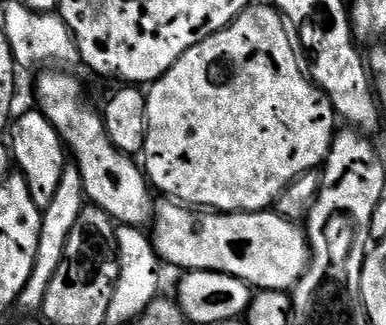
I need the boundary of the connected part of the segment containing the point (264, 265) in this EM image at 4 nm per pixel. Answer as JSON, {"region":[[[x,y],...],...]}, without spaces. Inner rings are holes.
{"region":[[[162,198],[154,205],[154,218],[152,221],[152,239],[154,249],[162,257],[167,265],[179,264],[182,270],[186,272],[219,272],[228,274],[243,280],[254,290],[292,290],[298,285],[299,278],[306,273],[308,267],[308,241],[305,231],[295,221],[285,220],[283,216],[278,215],[277,211],[267,210],[265,212],[215,212],[213,210],[195,210],[193,207],[177,203],[169,198]]]}

